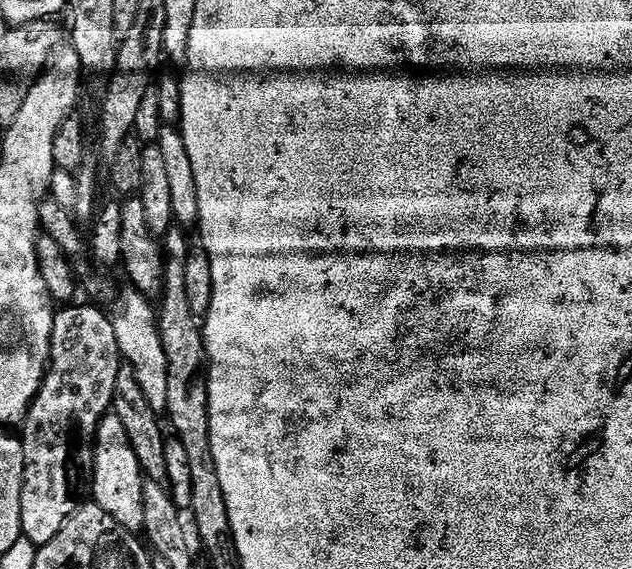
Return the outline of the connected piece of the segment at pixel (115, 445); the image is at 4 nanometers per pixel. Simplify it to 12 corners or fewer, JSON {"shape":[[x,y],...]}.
{"shape":[[123,424],[94,432],[92,501],[135,535],[144,527],[141,465]]}

